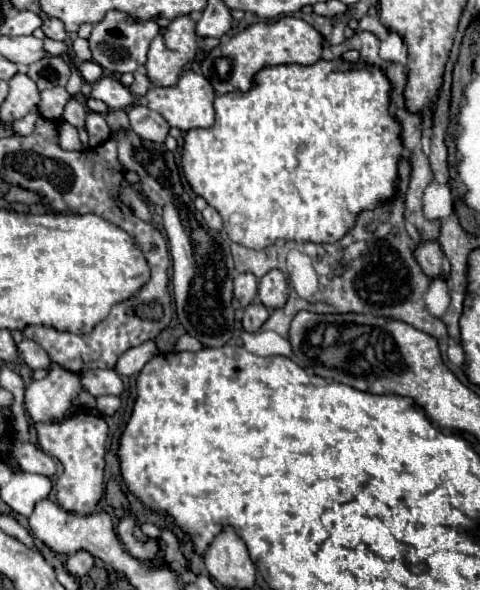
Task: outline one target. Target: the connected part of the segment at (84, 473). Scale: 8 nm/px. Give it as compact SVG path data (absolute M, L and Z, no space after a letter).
M78 412L68 420L58 424L36 424L38 444L44 452L58 458L64 466L62 476L56 482L56 500L58 504L74 514L90 514L94 512L102 492L104 492L104 454L106 454L106 438L108 426L104 418Z

